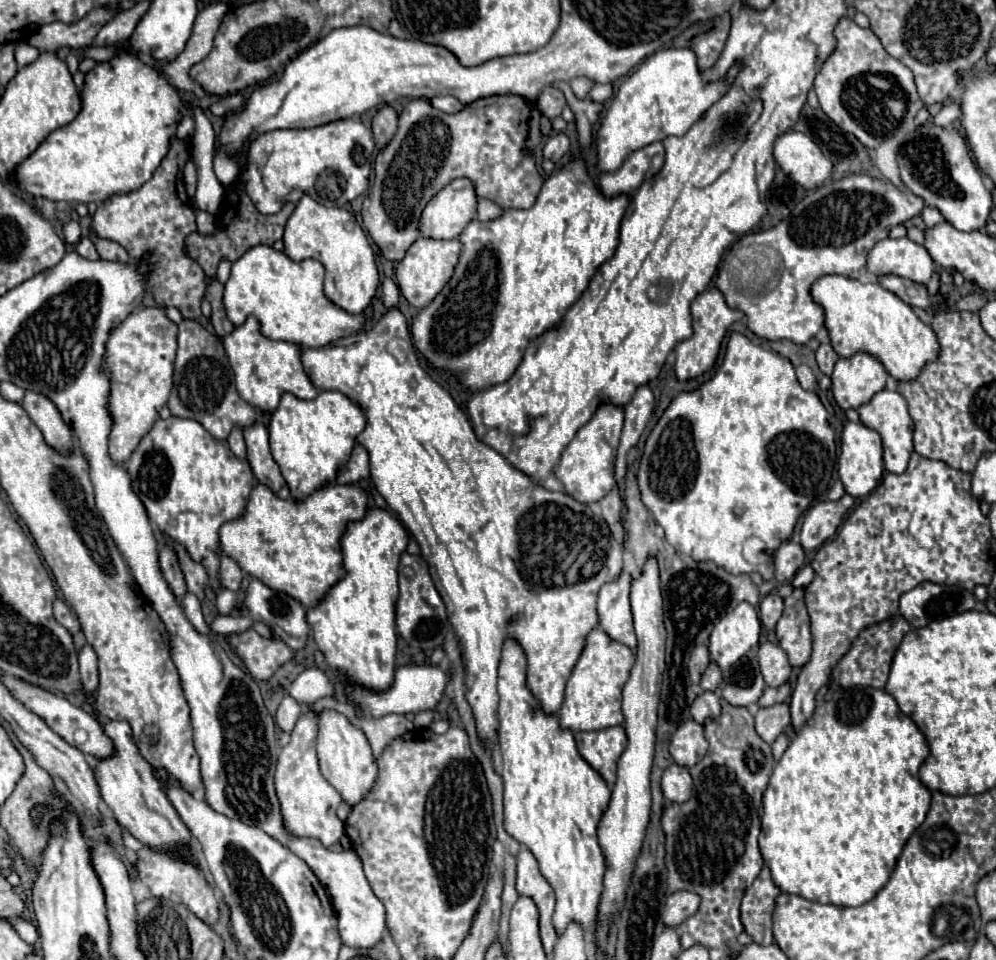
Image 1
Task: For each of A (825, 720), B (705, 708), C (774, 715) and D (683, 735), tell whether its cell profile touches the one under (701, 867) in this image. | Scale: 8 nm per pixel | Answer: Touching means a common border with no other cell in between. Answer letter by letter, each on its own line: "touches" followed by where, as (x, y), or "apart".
A: touches (762, 815)
B: touches (718, 715)
C: touches (757, 732)
D: touches (707, 748)

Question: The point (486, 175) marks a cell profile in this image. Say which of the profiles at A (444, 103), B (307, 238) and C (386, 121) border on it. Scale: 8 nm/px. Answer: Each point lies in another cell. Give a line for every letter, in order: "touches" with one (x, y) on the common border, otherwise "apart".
A: touches (444, 111)
B: touches (365, 231)
C: touches (395, 132)

